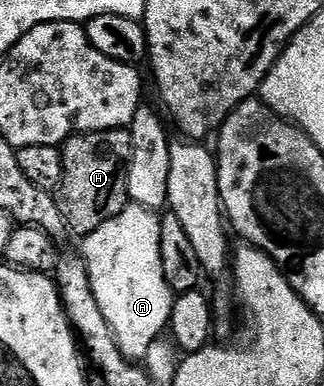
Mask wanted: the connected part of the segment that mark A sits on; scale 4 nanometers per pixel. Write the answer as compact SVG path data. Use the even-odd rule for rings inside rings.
M133 203L127 204L120 215L108 219L96 231L81 238L80 256L86 263L92 295L106 326L114 332L118 349L131 363L141 362L148 355L154 341L167 332L176 294L164 279L160 259L160 227L157 212Z

